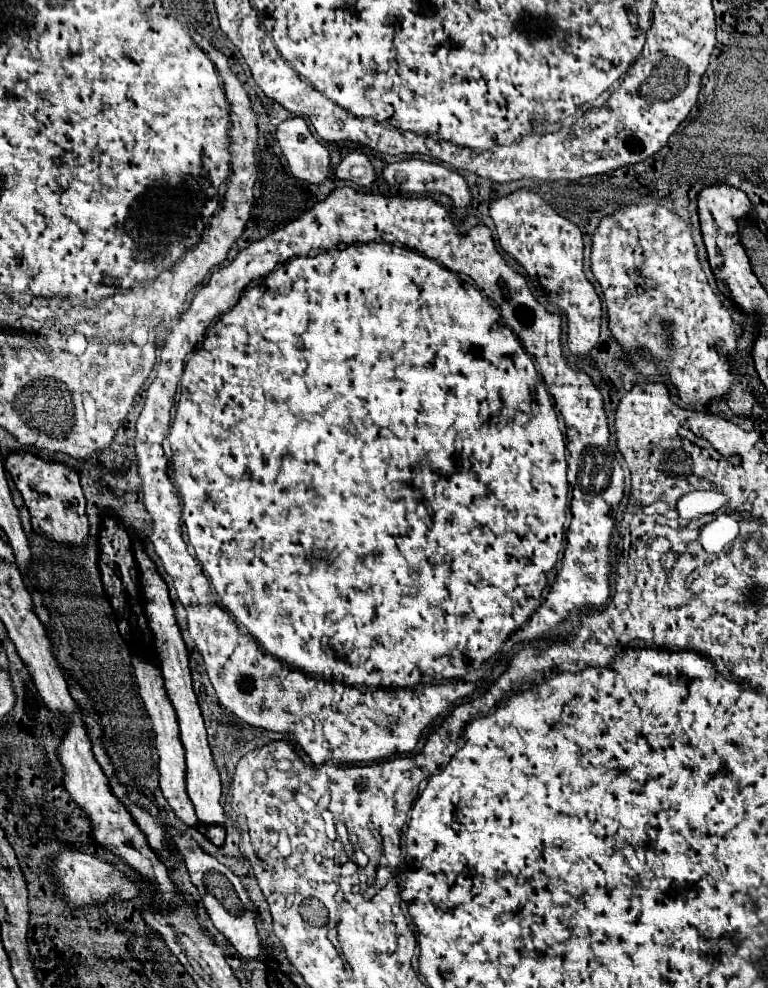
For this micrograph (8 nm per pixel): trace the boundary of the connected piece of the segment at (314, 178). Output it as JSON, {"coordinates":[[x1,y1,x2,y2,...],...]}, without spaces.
{"coordinates":[[301,116,283,120,277,126,277,140,295,178,321,184,329,176,329,152,315,140]]}

